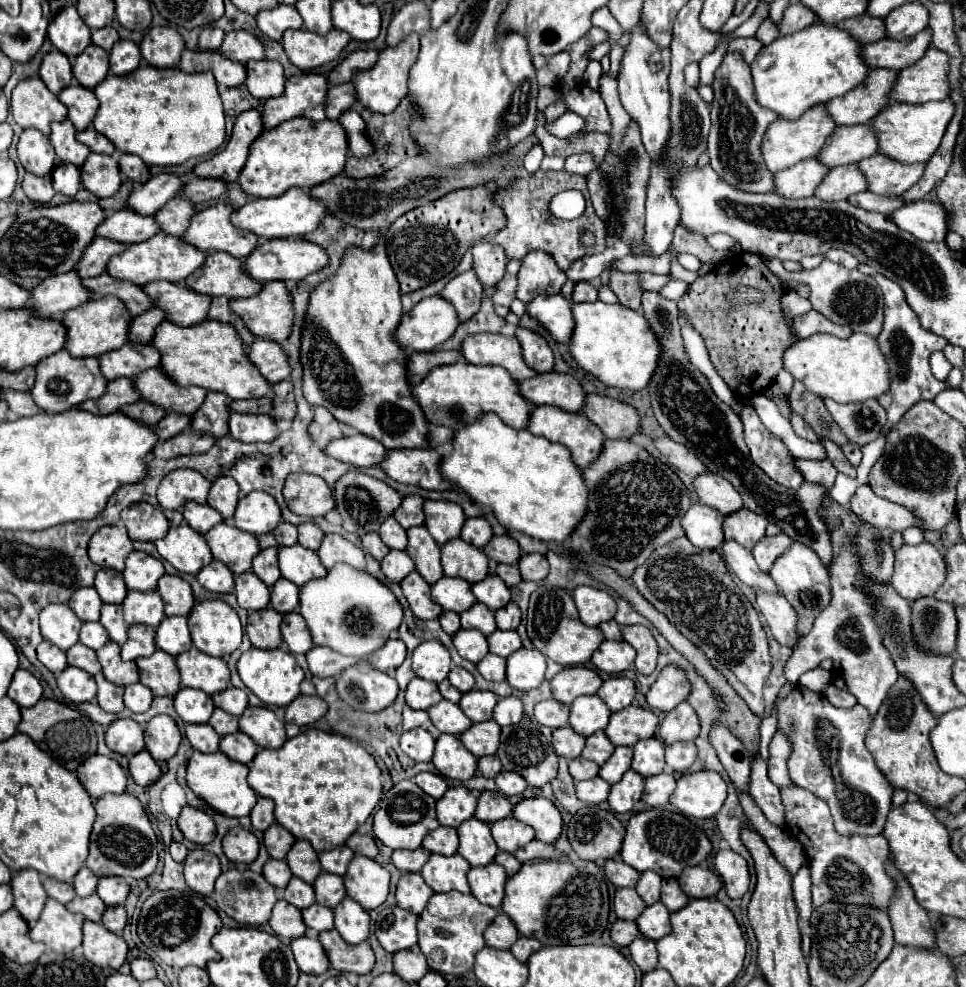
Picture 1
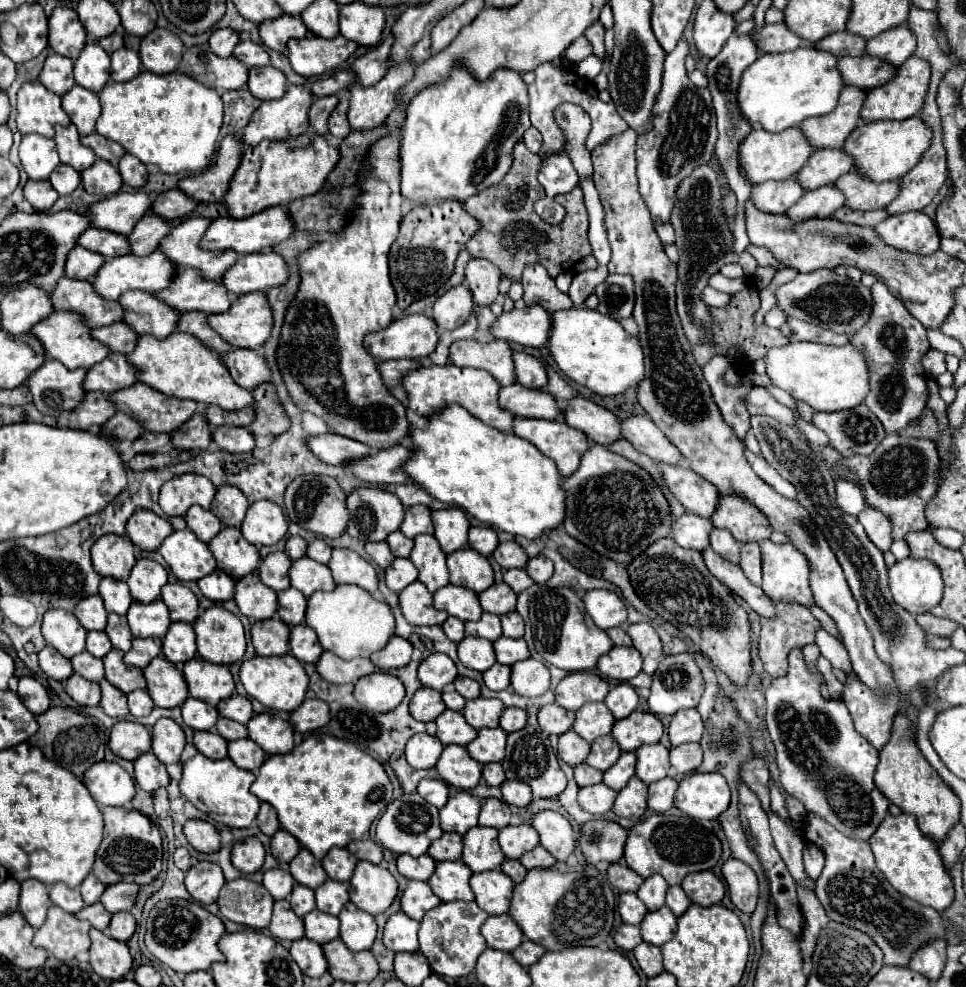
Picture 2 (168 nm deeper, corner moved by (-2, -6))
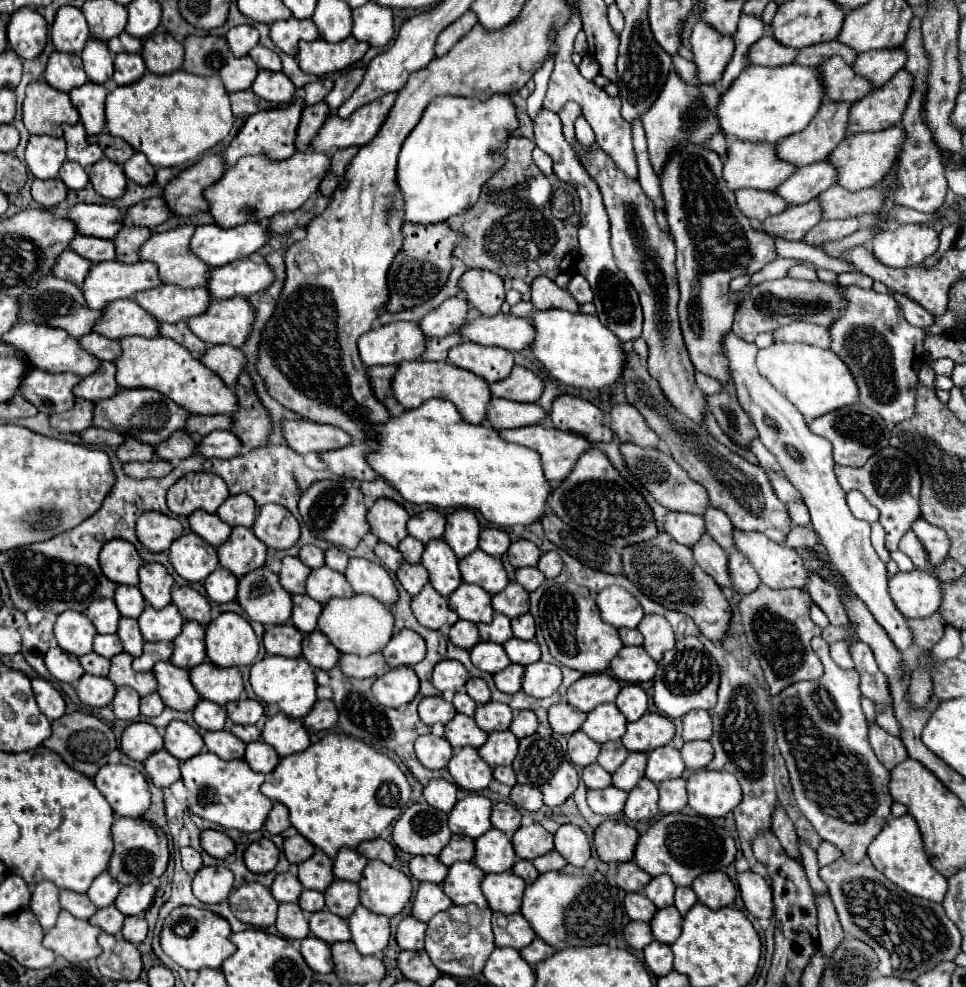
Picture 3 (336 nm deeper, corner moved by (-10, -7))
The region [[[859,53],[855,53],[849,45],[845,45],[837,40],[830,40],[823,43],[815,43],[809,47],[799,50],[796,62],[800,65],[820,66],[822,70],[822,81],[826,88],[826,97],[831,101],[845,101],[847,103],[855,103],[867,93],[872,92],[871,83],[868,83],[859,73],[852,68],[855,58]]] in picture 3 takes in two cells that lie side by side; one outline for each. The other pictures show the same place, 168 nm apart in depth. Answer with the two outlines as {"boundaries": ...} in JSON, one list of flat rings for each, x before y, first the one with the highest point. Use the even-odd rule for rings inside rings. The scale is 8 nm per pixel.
{"boundaries":[[[830,40,823,43,815,43,809,47,799,50,796,62,800,65,819,66,830,57,839,56,847,65,853,65,859,53,855,53,849,45,845,45,837,40]],[[830,57,819,66,822,70,821,80,826,88,826,97,831,101,854,104,873,90,871,83,859,76,852,65,847,65,842,57]]]}

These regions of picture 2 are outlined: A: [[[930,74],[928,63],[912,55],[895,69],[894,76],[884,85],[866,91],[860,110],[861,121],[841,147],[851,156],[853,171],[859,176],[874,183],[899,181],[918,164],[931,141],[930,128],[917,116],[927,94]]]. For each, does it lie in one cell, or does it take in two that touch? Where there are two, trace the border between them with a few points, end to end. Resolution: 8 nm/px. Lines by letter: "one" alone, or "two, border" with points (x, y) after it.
A: two, border (916, 116), (913, 115), (899, 120), (861, 121)

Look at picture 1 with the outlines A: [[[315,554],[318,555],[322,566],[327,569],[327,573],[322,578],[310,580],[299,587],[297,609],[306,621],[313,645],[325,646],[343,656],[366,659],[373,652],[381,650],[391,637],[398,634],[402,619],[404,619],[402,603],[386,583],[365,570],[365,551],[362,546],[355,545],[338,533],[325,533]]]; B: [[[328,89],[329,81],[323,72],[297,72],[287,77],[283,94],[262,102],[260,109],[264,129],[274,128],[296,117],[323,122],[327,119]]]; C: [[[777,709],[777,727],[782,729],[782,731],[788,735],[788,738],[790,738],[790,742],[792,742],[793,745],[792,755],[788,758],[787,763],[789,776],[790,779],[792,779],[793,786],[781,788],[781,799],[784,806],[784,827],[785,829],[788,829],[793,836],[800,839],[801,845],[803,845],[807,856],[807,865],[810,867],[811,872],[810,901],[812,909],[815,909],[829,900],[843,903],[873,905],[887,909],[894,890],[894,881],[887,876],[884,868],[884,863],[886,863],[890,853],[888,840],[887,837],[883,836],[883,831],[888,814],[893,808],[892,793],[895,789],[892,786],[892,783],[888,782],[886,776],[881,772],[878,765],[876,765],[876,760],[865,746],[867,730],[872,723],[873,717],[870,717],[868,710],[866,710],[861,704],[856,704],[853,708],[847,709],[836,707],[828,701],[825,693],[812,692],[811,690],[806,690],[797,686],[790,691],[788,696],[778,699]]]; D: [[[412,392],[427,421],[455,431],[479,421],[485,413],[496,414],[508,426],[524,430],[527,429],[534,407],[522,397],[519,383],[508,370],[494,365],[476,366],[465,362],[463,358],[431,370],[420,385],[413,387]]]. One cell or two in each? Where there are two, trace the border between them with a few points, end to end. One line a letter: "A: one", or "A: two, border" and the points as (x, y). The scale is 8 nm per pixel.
A: two, border (327, 569), (337, 562), (348, 563), (358, 569), (364, 569)
B: one
C: two, border (793, 785), (809, 789), (825, 801), (830, 810), (833, 828), (838, 833), (882, 834)
D: one

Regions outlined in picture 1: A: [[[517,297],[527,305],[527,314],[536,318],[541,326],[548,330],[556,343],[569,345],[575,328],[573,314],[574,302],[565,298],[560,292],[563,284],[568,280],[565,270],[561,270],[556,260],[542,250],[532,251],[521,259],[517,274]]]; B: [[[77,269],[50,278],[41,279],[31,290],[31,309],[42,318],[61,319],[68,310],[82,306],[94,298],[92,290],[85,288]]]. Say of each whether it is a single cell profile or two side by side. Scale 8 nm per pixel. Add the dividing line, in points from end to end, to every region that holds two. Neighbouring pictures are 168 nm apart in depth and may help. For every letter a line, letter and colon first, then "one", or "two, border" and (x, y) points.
A: two, border (559, 293), (537, 296), (527, 305)
B: one

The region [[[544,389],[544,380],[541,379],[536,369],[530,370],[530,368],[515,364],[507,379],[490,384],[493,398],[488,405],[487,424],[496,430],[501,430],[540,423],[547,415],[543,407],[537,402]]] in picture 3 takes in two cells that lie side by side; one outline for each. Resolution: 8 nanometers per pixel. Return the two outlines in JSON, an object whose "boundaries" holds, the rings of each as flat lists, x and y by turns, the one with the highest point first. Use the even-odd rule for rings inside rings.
{"boundaries":[[[515,364,510,376,504,381,490,384,493,398,502,397,520,403,537,403,545,389,544,380,536,369]],[[492,398,487,410,487,424,496,430,514,429,540,423,546,417,541,405,537,403,520,403,503,399]]]}

